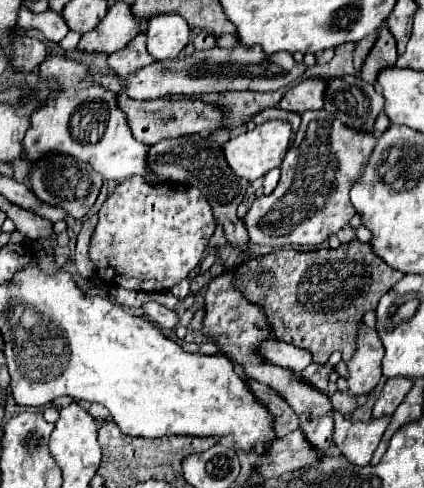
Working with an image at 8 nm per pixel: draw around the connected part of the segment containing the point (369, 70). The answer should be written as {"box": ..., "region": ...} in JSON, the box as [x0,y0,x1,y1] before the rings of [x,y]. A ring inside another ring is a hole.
{"box":[361,24,397,84],"region":[[[383,24],[379,30],[379,38],[377,38],[375,46],[371,48],[371,52],[367,54],[367,58],[361,66],[361,78],[365,82],[377,84],[379,70],[383,70],[387,66],[395,66],[395,60],[397,60],[395,40],[393,40],[393,34],[387,30],[387,24]]]}

